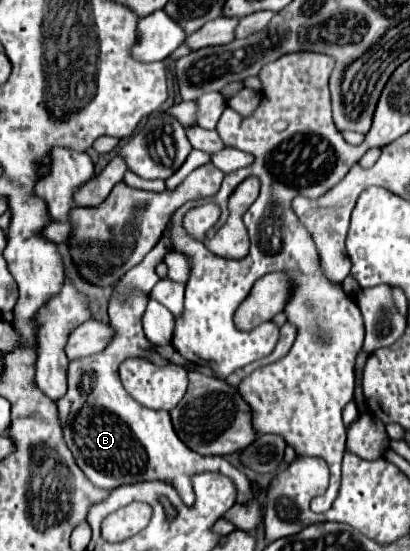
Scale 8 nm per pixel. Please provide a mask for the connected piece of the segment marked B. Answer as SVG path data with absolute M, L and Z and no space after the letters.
M114 288L108 305L109 324L115 335L102 352L72 360L68 364L68 392L56 402L58 418L64 432L64 440L76 458L80 470L98 488L116 488L122 484L134 484L142 480L172 480L182 502L186 506L194 504L194 490L190 476L198 472L220 472L234 480L238 488L238 502L248 502L252 498L250 482L244 472L234 468L222 456L200 456L192 452L174 432L170 414L164 410L150 410L140 402L134 402L126 394L118 366L130 356L144 356L156 364L166 362L158 354L150 354L150 342L142 332L142 315L147 306L147 296L132 290L126 300L120 298L118 288Z

